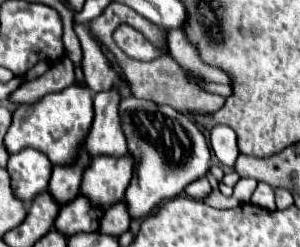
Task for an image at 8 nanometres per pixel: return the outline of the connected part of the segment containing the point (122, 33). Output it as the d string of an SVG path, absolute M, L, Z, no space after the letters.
M120 26L114 32L114 40L128 56L136 60L154 60L160 54L156 46L150 46L150 42L146 42L146 38L142 38L142 34L138 34L138 30L134 32L130 26Z

